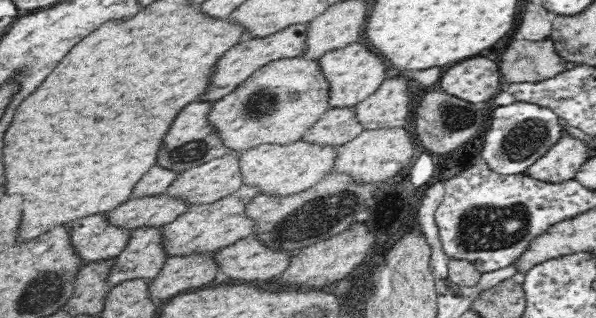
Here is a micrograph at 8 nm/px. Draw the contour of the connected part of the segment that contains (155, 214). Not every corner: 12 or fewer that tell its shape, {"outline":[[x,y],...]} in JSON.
{"outline":[[161,192],[128,199],[109,213],[135,229],[185,214],[187,198]]}

